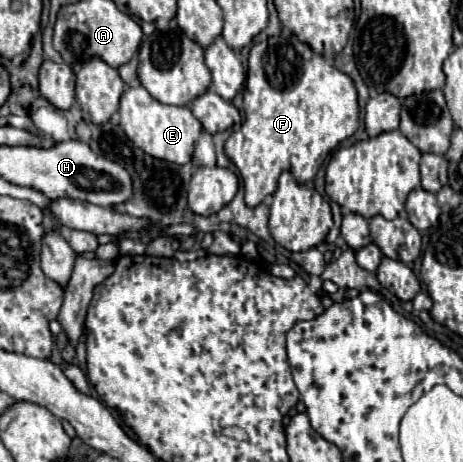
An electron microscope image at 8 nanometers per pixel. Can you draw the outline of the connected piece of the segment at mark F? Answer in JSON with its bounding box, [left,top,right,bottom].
[224,30,359,208]

